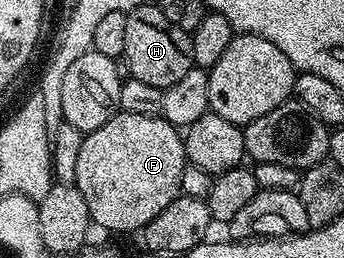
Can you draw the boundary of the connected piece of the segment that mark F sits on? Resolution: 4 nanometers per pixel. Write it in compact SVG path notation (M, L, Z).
M117 112L96 131L85 134L73 184L88 203L90 220L114 233L141 231L180 193L180 175L188 164L184 137L162 116Z

